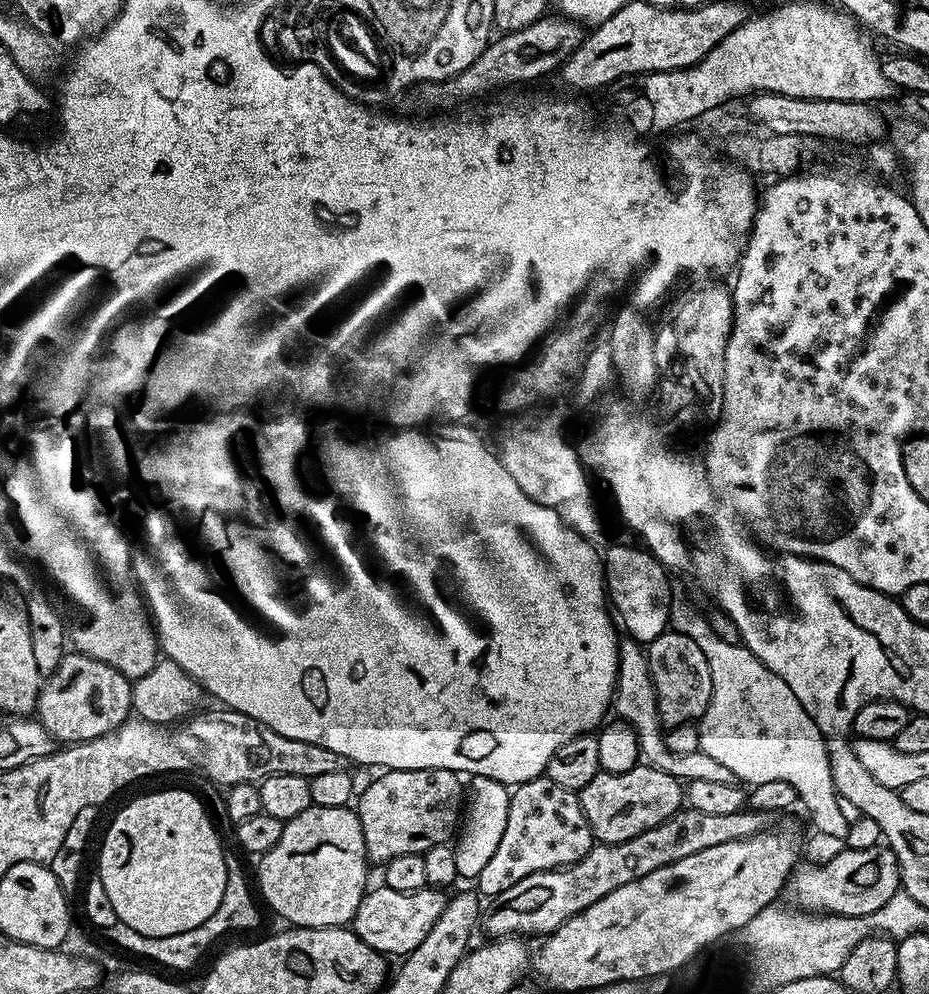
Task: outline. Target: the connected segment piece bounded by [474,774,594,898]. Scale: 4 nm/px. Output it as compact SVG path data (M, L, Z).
M545 774L511 789L506 828L502 830L498 848L475 876L474 884L481 897L498 898L510 886L522 882L522 878L530 878L530 874L572 867L586 858L593 846L594 837L582 814L579 795L558 786L558 782L550 782Z

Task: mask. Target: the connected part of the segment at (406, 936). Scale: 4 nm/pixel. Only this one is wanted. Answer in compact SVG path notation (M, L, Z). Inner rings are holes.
M377 886L373 892L372 889L365 891L350 927L375 952L388 958L403 958L419 946L430 930L434 930L434 922L438 922L442 910L449 902L449 897L444 895L441 889L431 886L422 887L416 892L399 892Z

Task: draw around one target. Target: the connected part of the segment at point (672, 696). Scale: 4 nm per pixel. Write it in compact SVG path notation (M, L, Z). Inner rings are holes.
M667 630L660 637L646 644L648 670L652 677L652 689L656 691L656 711L658 720L665 729L674 730L683 724L699 721L710 702L710 666L706 666L706 654L698 647L698 642L679 630Z

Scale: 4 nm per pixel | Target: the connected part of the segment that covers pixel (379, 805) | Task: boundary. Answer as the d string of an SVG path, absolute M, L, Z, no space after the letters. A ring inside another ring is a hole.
M384 770L364 788L354 804L362 826L369 861L383 866L399 856L419 856L453 839L462 820L466 788L461 777L450 770Z

